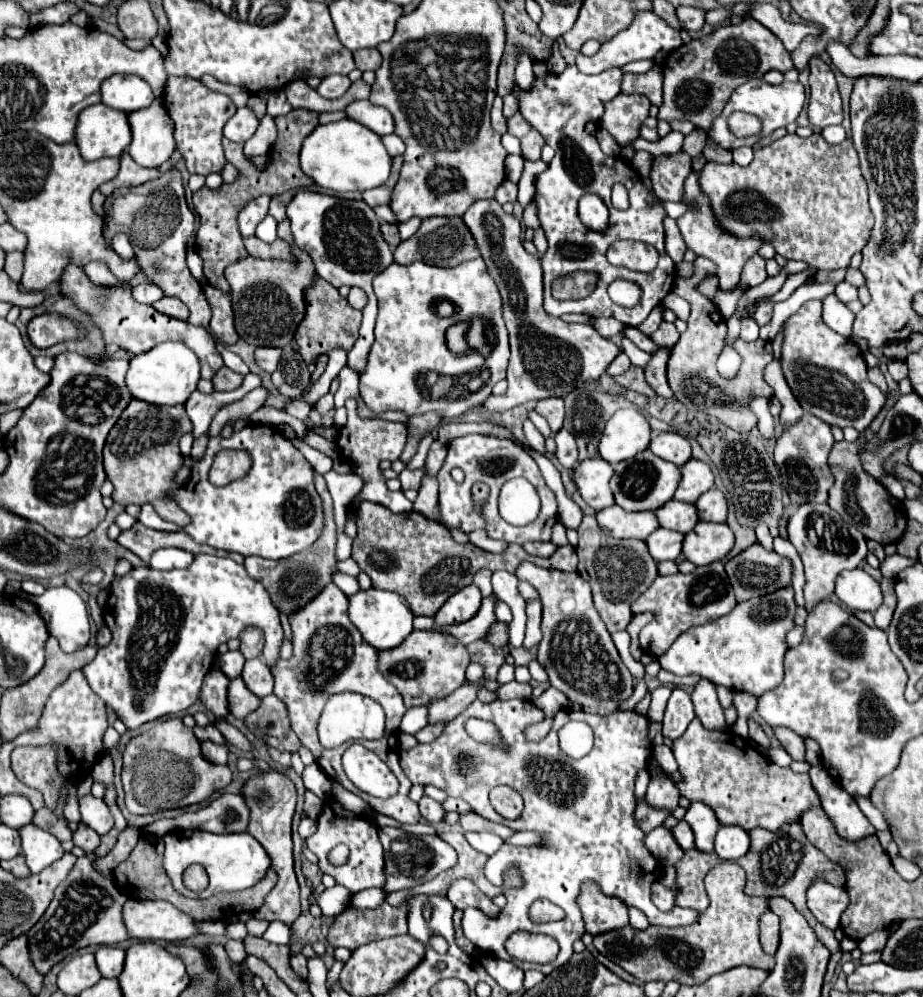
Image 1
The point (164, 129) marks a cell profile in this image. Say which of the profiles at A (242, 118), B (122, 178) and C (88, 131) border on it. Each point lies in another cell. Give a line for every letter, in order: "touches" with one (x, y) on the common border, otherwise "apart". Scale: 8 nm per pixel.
A: apart
B: touches (137, 163)
C: touches (130, 131)

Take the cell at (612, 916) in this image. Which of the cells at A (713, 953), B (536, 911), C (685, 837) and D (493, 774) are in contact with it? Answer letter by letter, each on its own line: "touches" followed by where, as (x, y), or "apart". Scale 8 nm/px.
A: touches (611, 930)
B: apart
C: apart
D: touches (603, 892)

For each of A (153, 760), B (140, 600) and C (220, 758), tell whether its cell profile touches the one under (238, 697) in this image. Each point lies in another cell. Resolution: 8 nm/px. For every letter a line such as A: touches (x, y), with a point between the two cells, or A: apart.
A: apart
B: apart
C: apart

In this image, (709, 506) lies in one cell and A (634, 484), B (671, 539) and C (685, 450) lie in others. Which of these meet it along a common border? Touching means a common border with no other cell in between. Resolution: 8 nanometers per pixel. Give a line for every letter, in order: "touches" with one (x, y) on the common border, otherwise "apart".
A: apart
B: apart
C: apart

